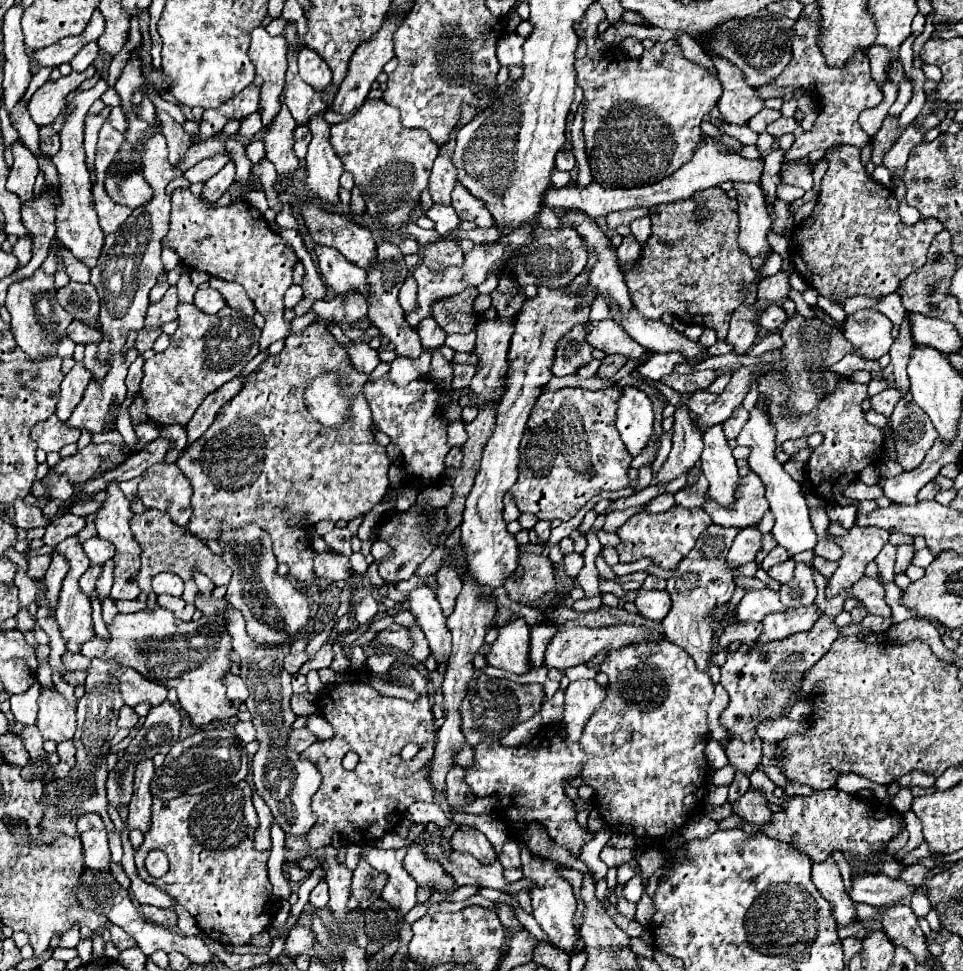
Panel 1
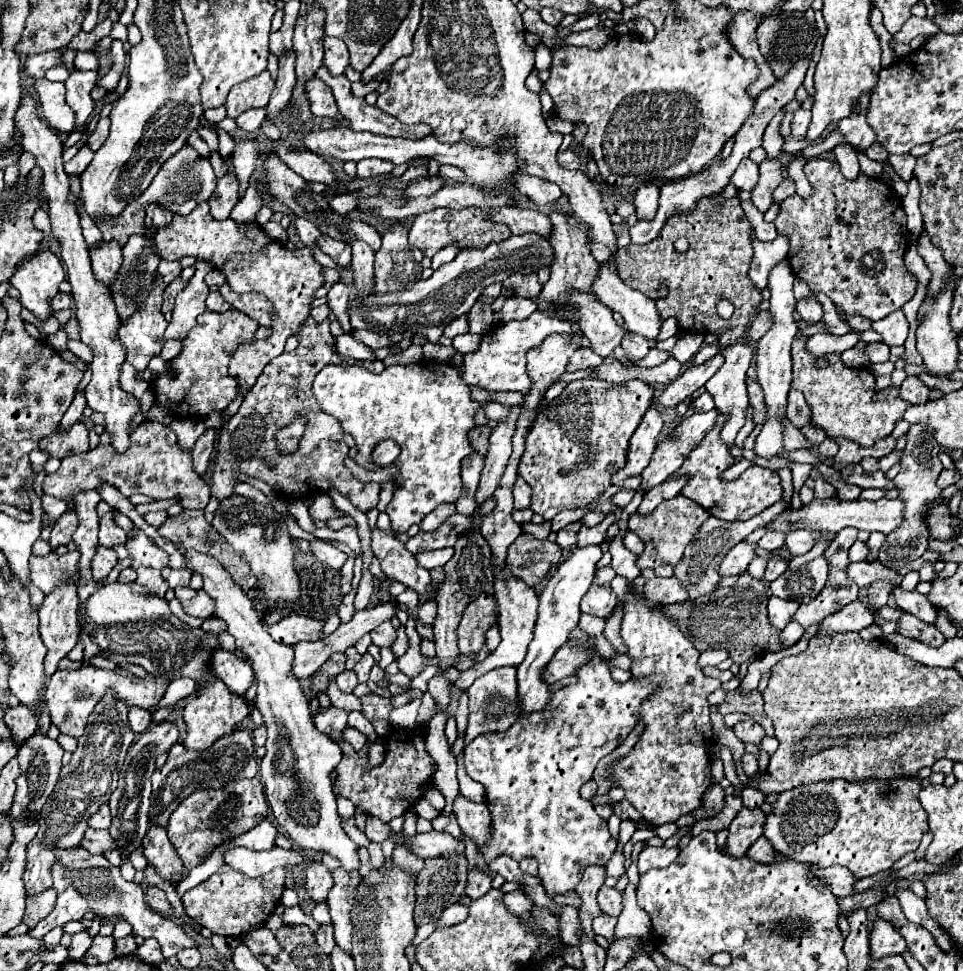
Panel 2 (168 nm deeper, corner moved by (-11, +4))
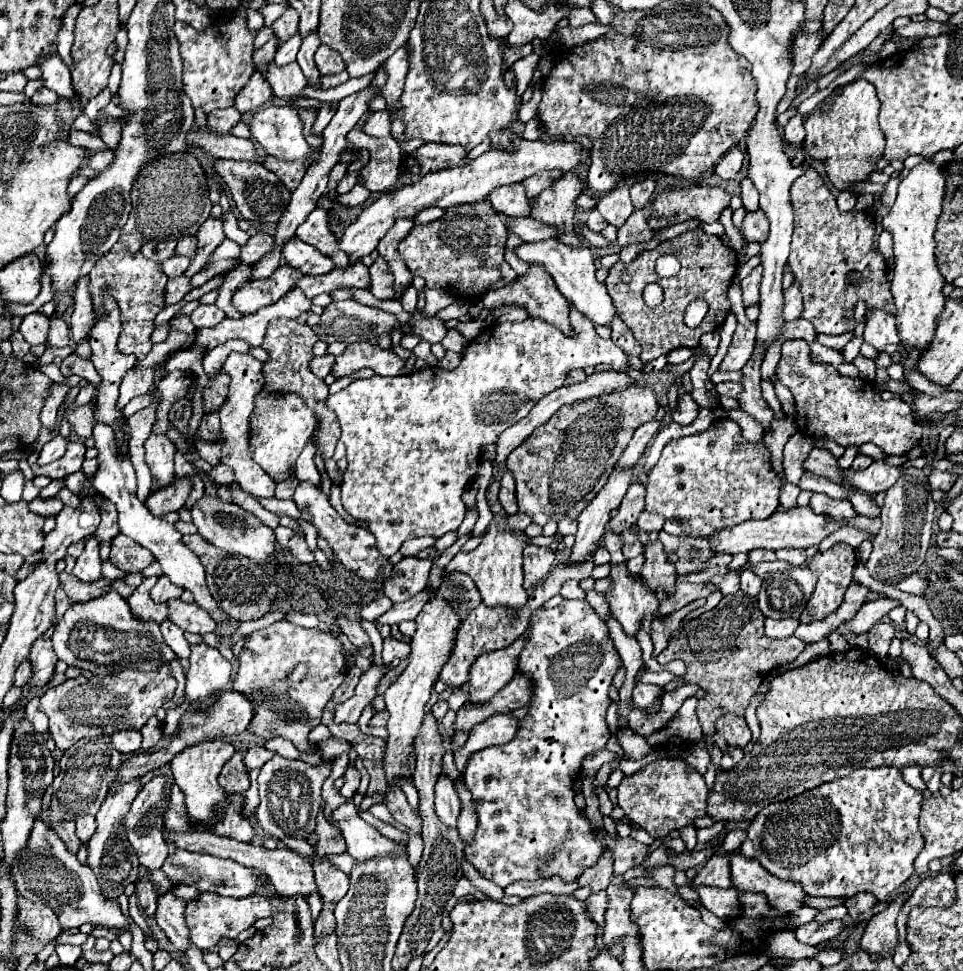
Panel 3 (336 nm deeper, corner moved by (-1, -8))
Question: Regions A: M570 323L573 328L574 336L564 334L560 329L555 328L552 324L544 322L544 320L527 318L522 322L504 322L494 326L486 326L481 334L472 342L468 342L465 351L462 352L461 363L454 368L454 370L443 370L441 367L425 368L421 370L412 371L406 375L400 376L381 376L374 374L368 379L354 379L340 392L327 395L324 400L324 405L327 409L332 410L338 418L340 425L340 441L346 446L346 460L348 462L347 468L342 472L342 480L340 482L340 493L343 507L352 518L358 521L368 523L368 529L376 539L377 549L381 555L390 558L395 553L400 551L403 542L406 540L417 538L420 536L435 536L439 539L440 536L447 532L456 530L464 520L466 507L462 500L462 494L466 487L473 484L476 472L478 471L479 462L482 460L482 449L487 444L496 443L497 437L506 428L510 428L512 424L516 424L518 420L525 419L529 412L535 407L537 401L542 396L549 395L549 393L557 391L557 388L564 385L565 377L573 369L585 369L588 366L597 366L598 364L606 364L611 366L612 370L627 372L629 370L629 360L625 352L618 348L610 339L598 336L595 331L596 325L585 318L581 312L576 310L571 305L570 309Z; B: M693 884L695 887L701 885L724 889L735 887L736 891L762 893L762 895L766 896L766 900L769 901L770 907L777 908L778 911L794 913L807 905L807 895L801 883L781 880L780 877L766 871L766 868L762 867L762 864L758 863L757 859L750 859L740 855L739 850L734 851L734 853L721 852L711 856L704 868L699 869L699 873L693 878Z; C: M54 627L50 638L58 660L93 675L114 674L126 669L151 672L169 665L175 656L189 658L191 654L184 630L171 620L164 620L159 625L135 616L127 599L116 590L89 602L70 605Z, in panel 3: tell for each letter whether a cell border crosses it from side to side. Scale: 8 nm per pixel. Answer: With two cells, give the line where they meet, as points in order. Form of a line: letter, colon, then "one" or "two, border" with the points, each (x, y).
A: one
B: two, border (733, 853), (729, 858), (729, 874), (732, 886)
C: two, border (160, 625), (158, 627), (162, 634), (162, 639), (175, 655)

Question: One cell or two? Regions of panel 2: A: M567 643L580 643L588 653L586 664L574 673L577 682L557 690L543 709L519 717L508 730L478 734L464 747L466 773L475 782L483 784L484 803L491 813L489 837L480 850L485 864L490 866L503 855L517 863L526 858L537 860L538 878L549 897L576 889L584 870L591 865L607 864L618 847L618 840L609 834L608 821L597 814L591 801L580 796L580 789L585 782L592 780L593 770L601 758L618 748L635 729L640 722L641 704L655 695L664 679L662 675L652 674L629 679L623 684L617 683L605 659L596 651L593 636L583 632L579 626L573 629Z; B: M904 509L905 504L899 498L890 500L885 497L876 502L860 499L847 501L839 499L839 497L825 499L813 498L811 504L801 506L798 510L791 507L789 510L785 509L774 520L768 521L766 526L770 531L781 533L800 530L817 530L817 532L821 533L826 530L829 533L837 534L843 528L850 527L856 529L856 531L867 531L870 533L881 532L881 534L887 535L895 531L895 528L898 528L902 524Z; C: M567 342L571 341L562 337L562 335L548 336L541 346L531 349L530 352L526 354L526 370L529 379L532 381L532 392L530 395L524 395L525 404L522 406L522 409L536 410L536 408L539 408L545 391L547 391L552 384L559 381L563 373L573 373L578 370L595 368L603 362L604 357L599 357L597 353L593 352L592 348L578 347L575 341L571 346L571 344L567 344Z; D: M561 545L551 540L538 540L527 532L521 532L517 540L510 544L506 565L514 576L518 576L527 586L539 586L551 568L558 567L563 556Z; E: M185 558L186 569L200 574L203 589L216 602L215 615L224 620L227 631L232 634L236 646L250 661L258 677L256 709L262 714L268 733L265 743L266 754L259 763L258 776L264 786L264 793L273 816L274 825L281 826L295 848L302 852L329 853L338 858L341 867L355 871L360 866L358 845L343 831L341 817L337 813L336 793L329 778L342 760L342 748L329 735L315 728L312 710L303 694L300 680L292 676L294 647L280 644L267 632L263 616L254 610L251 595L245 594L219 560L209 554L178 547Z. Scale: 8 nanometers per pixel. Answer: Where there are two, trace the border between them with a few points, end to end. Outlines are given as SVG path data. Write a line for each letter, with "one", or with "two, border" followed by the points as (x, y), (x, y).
A: one
B: one
C: two, border (577, 346), (564, 368), (566, 371)
D: one
E: one

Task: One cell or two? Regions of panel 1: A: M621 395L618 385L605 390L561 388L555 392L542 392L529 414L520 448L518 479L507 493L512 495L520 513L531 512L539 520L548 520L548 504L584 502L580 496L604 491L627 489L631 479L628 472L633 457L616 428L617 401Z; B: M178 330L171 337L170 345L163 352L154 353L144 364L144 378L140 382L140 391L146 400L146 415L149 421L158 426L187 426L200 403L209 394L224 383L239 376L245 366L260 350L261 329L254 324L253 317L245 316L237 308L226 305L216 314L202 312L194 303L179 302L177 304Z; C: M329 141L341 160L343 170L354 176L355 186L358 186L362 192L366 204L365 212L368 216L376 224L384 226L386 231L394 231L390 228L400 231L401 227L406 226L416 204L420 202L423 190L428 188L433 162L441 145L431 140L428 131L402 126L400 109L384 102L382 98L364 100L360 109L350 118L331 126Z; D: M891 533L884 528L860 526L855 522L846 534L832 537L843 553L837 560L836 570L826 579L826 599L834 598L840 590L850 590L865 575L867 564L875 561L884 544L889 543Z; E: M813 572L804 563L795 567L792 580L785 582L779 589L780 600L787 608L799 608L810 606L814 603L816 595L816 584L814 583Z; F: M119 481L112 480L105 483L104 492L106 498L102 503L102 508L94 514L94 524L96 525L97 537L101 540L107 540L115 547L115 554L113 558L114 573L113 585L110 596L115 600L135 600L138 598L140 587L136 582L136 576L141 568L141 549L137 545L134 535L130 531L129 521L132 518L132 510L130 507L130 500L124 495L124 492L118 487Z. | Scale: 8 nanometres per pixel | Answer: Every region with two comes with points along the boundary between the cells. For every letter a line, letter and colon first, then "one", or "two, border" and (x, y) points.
A: one
B: one
C: one
D: one
E: one
F: one

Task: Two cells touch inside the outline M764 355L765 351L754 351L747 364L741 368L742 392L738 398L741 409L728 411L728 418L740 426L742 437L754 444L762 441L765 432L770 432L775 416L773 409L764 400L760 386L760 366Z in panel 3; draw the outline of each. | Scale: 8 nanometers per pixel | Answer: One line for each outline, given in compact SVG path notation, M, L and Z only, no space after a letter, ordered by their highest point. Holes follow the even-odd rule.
M754 351L747 364L741 368L743 374L740 382L742 384L742 392L740 398L738 398L738 403L741 405L741 409L765 428L765 432L770 432L775 414L767 404L767 401L764 400L760 386L762 379L760 366L764 355L765 351Z
M732 409L729 410L728 413L728 418L731 418L731 420L734 420L734 422L740 426L741 435L746 441L754 444L762 441L765 428L753 420L743 409Z

